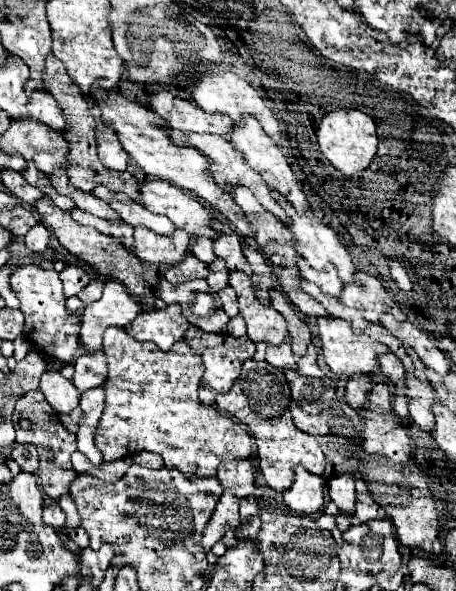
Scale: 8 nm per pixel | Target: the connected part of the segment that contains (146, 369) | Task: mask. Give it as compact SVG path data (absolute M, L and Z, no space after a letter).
M112 326L104 332L104 352L108 358L108 378L102 386L106 392L106 406L94 434L96 448L104 454L104 460L128 458L136 452L148 450L160 454L168 468L180 468L184 474L216 476L222 462L250 458L252 436L242 428L242 424L218 414L216 408L204 406L198 400L198 382L204 374L204 364L190 344L180 340L172 350L162 352L152 342L138 342L128 336L124 328Z

